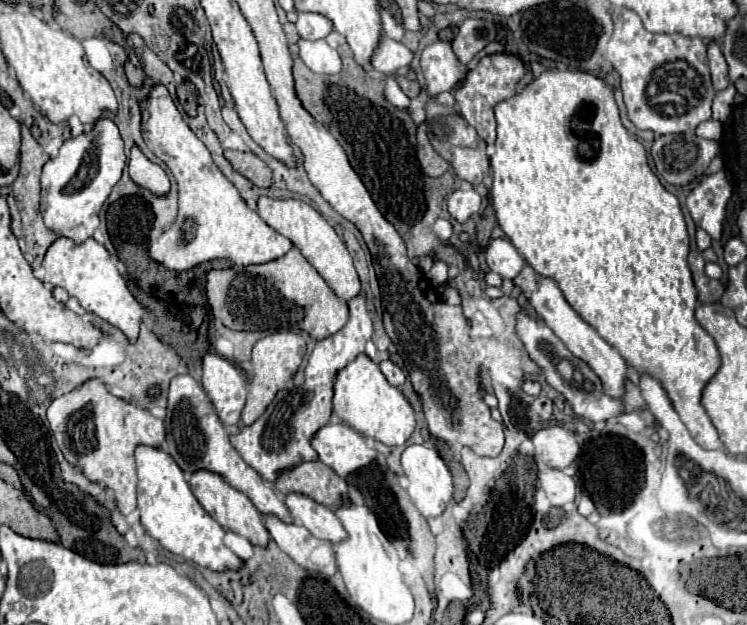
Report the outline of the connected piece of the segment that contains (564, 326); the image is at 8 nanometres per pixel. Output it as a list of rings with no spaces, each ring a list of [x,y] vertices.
[[[528,263],[524,265],[522,273],[513,279],[513,282],[520,287],[523,295],[526,295],[528,303],[534,307],[534,311],[538,313],[538,317],[544,319],[544,323],[564,341],[564,345],[582,361],[586,361],[592,371],[602,379],[602,385],[606,387],[608,395],[614,397],[622,397],[624,395],[624,381],[626,381],[626,361],[622,359],[622,355],[608,345],[594,327],[590,327],[586,321],[582,321],[582,317],[570,307],[570,303],[564,299],[558,283],[552,277],[544,277],[540,273],[536,273]]]

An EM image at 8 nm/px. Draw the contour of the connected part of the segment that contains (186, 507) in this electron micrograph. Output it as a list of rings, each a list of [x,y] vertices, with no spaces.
[[[138,447],[136,467],[138,509],[142,515],[142,525],[152,539],[160,541],[166,551],[180,555],[200,567],[208,567],[210,571],[222,573],[228,569],[238,571],[242,567],[242,559],[224,545],[226,531],[204,511],[204,507],[192,495],[182,469],[172,461],[170,455],[164,451],[154,451],[154,447]]]

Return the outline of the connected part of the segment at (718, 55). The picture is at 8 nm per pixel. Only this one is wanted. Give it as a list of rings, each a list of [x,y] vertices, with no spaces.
[[[710,41],[708,45],[708,61],[710,61],[710,73],[712,73],[712,83],[716,91],[724,91],[730,85],[728,79],[728,63],[720,51],[718,41]]]

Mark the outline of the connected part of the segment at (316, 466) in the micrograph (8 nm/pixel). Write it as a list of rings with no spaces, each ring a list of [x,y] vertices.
[[[320,461],[302,463],[292,471],[280,473],[278,481],[274,483],[274,489],[280,495],[302,493],[316,503],[332,509],[338,509],[348,499],[346,481]]]

